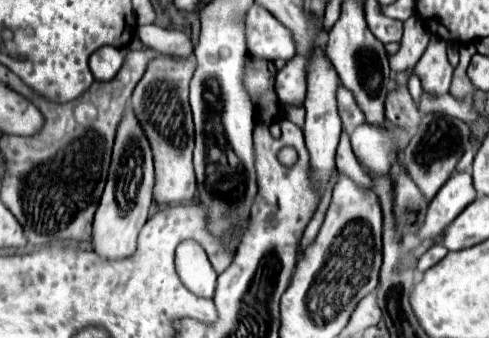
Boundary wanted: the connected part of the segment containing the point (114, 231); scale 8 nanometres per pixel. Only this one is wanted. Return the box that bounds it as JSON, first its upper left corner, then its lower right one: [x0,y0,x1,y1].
[92,108,156,258]

